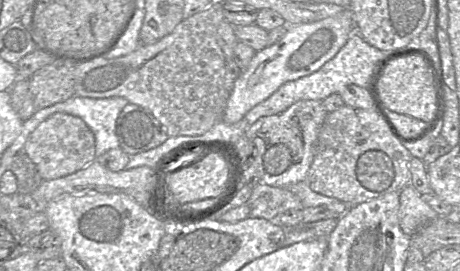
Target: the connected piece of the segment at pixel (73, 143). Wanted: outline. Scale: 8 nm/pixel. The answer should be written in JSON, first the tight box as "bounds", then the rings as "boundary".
{"bounds":[23,113,95,180],"boundary":[[[54,113],[30,133],[23,151],[35,164],[43,180],[54,180],[95,161],[95,136],[81,118],[67,113]]]}

